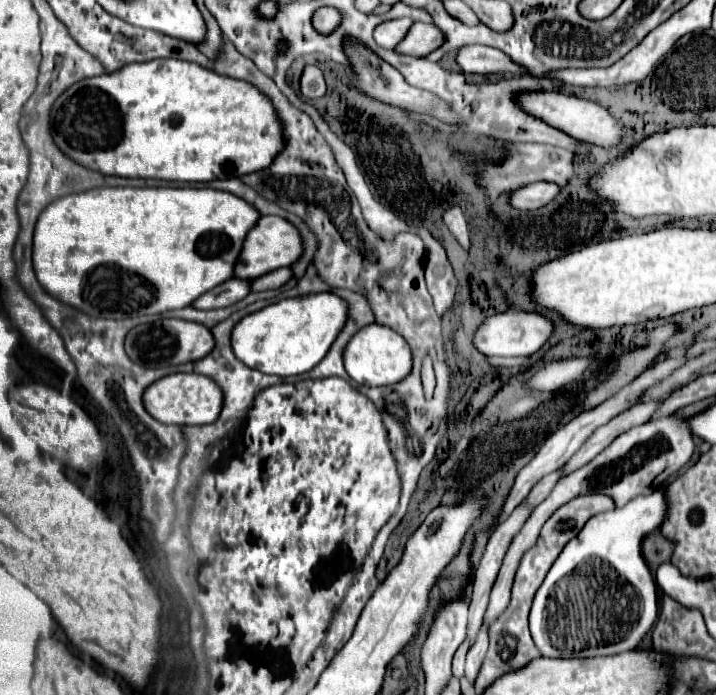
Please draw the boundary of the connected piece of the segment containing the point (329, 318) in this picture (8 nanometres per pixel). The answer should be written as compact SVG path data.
M309 293L283 299L257 313L243 317L231 337L235 355L251 369L261 373L291 377L311 371L329 351L347 321L349 305L335 293Z

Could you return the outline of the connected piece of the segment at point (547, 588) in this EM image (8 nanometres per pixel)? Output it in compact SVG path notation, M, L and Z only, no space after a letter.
M655 489L651 495L639 495L627 505L607 513L599 513L587 521L583 531L571 539L563 553L549 569L539 587L531 615L531 635L543 657L597 657L631 651L639 645L645 633L657 619L657 585L643 559L641 541L651 531L657 531L667 517L665 489Z

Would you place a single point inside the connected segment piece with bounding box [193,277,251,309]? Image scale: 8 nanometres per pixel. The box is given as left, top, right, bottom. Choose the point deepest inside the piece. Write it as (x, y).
(234, 290)

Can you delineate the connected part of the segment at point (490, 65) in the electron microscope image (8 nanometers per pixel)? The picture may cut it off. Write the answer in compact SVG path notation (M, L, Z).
M467 45L459 51L457 63L465 73L513 73L513 75L531 75L523 65L517 65L511 61L505 53L499 49L483 47L483 45Z

